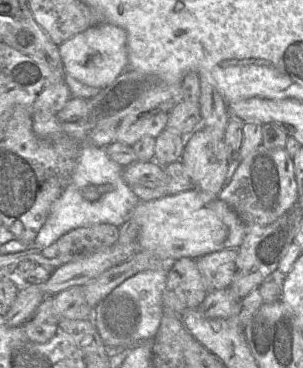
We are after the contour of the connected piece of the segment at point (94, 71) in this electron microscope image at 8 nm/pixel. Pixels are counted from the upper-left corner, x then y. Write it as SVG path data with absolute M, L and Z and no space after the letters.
M101 22L59 45L64 71L77 81L103 89L128 68L126 31L113 23Z

